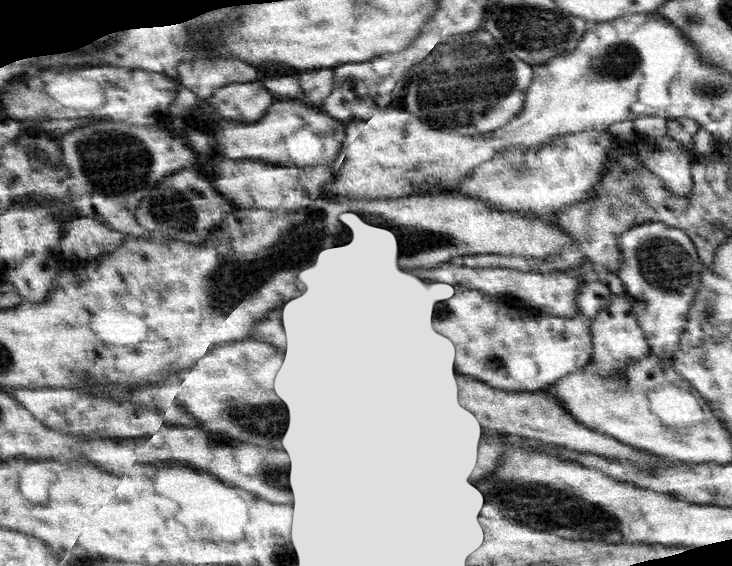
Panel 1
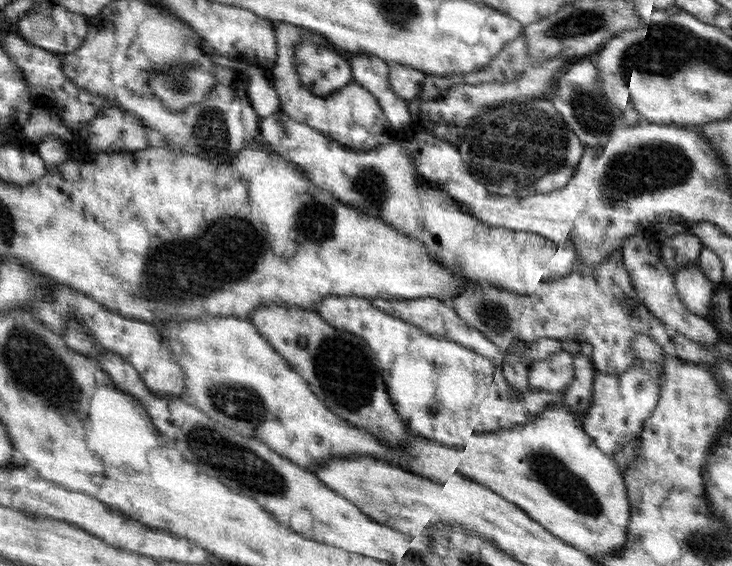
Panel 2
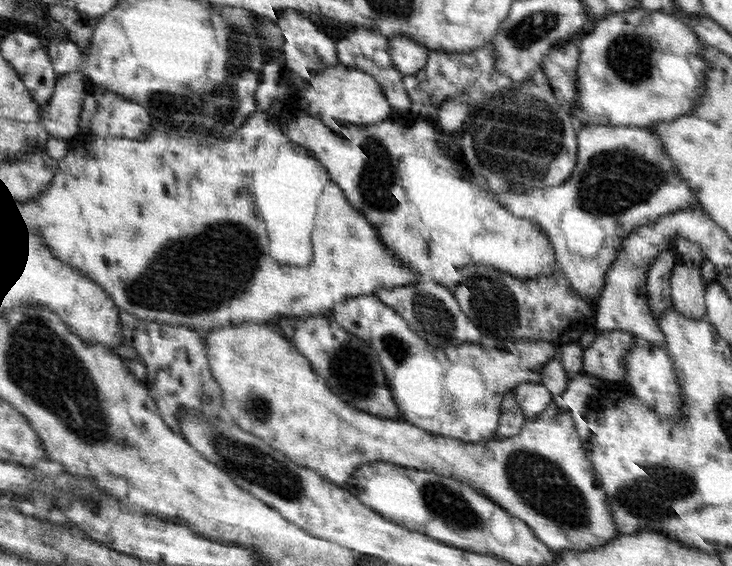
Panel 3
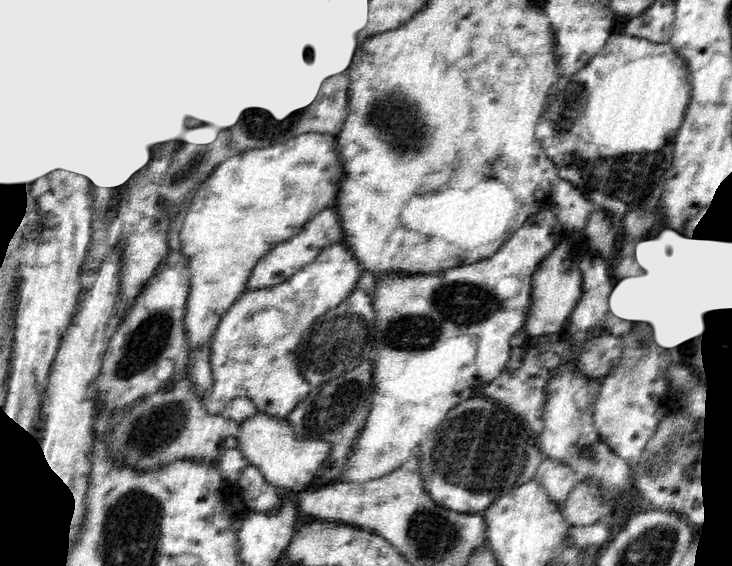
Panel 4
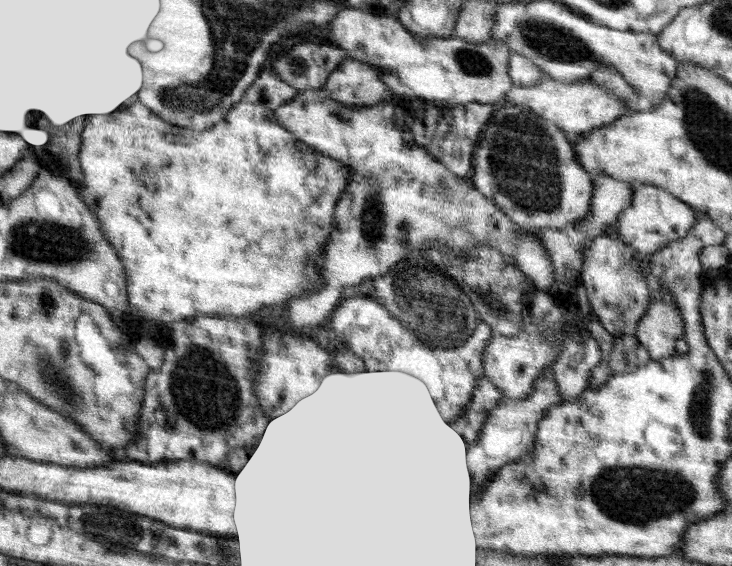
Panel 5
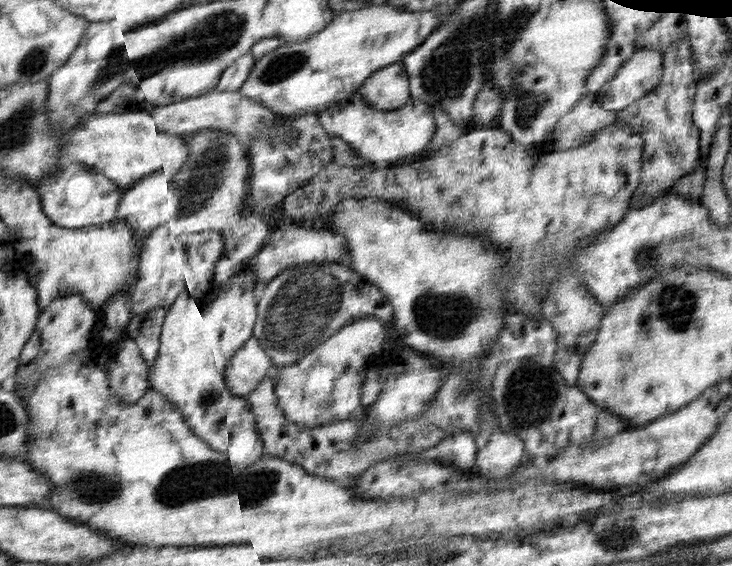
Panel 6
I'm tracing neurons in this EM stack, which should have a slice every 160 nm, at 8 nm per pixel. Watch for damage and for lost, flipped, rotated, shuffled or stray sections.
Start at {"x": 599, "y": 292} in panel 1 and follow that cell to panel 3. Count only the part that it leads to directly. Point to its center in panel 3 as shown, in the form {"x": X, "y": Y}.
{"x": 534, "y": 398}

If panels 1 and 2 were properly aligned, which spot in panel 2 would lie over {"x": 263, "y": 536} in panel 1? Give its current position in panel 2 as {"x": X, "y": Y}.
{"x": 168, "y": 495}

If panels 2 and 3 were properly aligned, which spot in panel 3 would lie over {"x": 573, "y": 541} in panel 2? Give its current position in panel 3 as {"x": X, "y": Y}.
{"x": 574, "y": 555}

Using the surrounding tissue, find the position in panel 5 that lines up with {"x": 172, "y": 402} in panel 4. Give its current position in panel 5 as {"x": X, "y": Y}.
{"x": 503, "y": 465}

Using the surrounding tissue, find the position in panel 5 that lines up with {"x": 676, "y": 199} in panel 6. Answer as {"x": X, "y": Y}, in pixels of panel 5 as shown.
{"x": 57, "y": 191}

